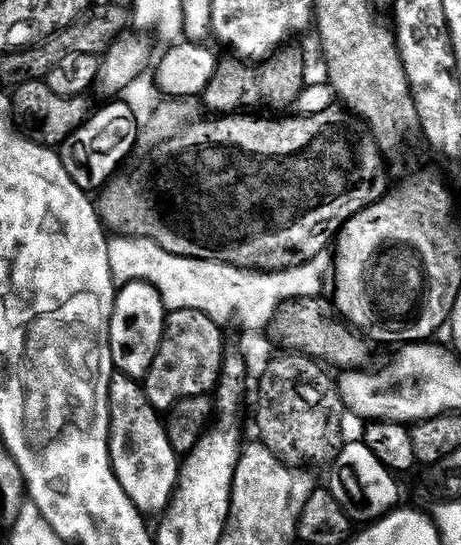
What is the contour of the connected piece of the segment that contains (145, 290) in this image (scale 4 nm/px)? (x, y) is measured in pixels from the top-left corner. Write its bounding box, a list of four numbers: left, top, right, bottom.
[111,281,167,381]

